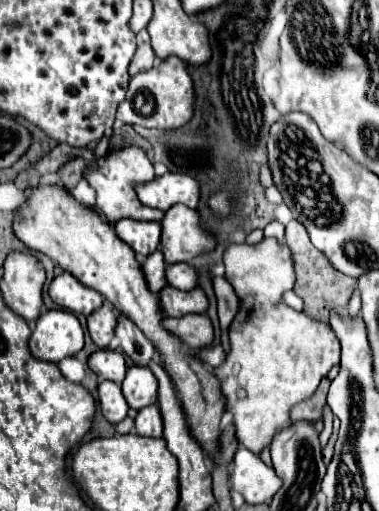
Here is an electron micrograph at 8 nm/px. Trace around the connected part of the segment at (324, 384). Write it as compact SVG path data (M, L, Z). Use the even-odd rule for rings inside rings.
M324 378L318 386L318 395L314 393L312 397L304 399L302 403L292 407L292 419L306 419L306 421L318 421L322 419L322 407L326 405L326 397L331 384L331 380Z

